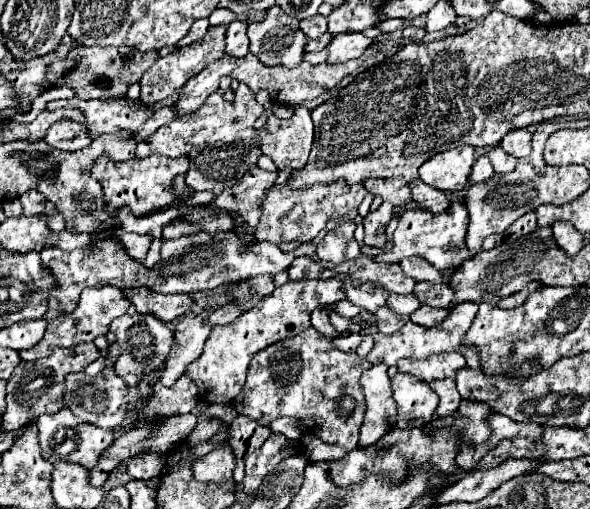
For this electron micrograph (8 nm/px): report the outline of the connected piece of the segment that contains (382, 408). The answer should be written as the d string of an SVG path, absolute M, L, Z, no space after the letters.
M376 364L360 378L366 398L366 414L360 428L360 446L370 446L392 430L396 418L396 402L392 398L386 364Z

